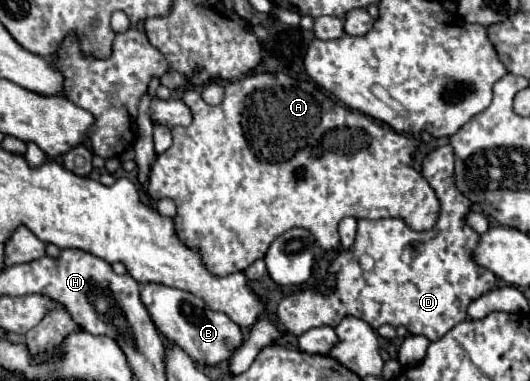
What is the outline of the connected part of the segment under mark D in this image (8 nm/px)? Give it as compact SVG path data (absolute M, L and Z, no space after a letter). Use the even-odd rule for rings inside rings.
M449 143L425 155L421 175L429 179L429 185L441 201L441 215L435 227L417 233L407 229L401 219L359 219L353 247L341 249L329 265L335 287L327 291L321 285L315 285L293 293L279 303L277 329L281 331L281 337L301 335L323 325L337 327L341 319L357 317L367 321L373 329L387 323L393 327L403 325L413 335L425 335L429 341L437 341L451 327L467 319L467 305L473 299L495 287L497 277L473 259L481 235L467 225L473 203L455 187L455 153ZM413 243L423 243L423 251L407 263L401 255L403 249ZM363 253L371 257L371 267L361 265Z

